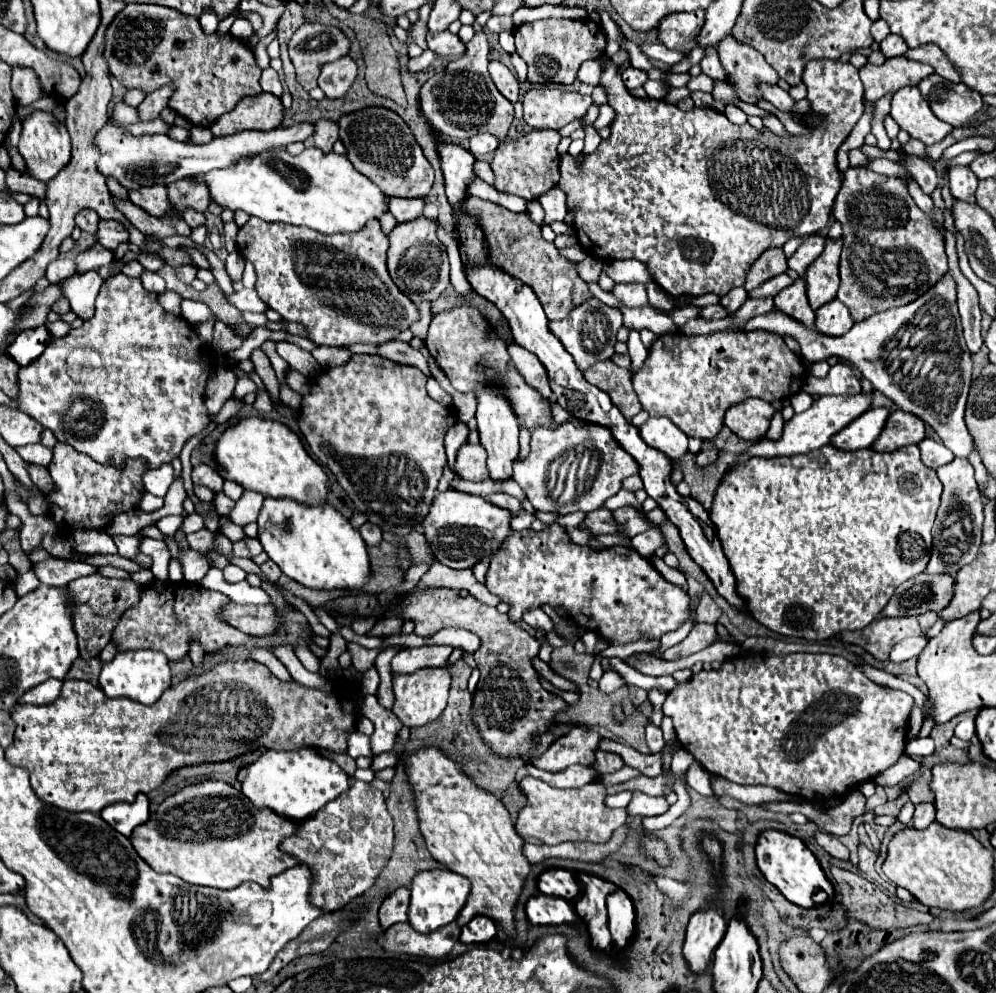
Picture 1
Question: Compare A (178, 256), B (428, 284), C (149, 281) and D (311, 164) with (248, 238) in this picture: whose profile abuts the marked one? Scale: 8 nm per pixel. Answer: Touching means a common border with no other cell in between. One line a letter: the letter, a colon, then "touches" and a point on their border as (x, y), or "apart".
A: apart
B: touches (391, 277)
C: apart
D: touches (311, 228)

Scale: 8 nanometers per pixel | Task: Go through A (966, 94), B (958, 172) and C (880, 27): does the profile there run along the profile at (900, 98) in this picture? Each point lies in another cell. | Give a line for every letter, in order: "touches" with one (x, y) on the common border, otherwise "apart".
A: touches (931, 108)
B: apart
C: apart

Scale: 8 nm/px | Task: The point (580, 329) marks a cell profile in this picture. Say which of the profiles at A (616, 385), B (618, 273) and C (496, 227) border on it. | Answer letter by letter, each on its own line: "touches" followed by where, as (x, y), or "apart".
A: touches (597, 361)
B: apart
C: touches (570, 311)

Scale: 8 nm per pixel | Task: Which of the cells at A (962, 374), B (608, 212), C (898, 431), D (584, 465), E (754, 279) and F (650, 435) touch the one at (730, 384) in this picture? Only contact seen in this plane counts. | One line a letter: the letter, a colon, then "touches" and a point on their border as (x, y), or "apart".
A: touches (763, 329)
B: apart
C: apart
D: apart
E: apart
F: touches (672, 422)

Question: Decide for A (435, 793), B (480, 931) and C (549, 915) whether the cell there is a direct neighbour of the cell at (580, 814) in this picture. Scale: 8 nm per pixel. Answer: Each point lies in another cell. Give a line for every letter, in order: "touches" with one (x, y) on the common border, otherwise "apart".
A: touches (517, 832)
B: apart
C: apart

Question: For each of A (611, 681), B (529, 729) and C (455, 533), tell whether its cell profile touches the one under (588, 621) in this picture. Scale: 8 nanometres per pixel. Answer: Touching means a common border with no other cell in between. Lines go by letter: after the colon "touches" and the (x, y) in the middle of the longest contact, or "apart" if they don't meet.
A: apart
B: touches (511, 618)
C: touches (501, 544)

